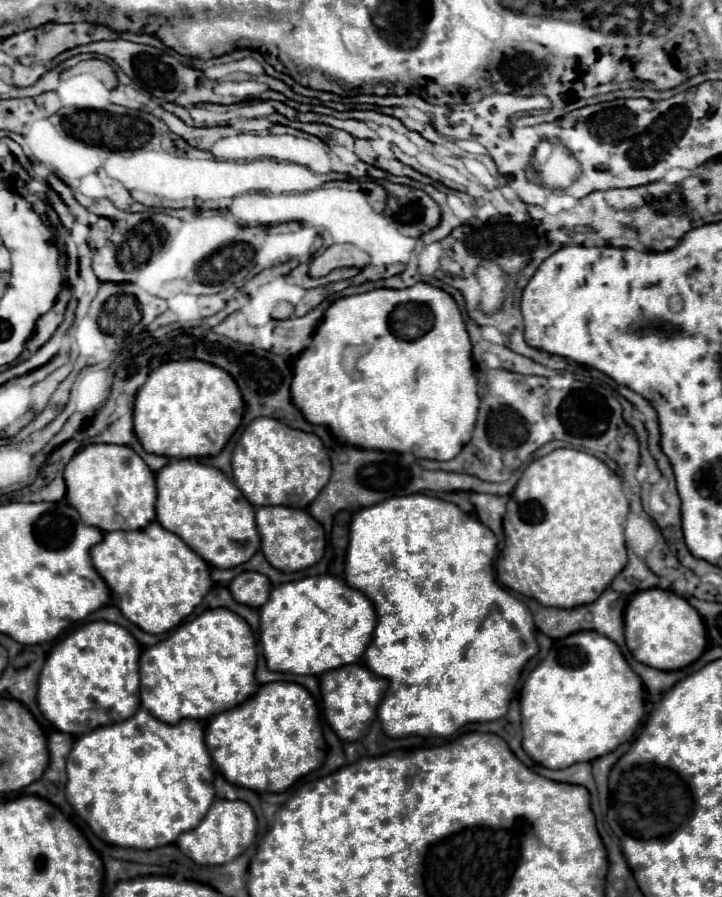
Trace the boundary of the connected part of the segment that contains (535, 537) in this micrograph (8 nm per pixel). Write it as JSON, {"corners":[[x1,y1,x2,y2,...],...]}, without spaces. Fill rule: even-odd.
{"corners":[[558,448,542,456,526,468,512,492,514,504,508,504,503,529,505,546,496,566,497,578,514,592,536,598,542,606,576,608,594,602,604,588,626,566,624,524,628,516,628,498,622,490,620,478,596,456,574,450]]}

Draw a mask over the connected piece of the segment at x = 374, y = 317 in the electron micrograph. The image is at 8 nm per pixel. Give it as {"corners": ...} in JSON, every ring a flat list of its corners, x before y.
{"corners":[[416,282,410,288,404,290,370,290,364,294,354,294,346,298,338,298,324,314,324,322,318,326,312,344,298,356,296,368,294,368,294,380,292,380,292,402,302,410,308,422,320,424,332,430,332,434,346,444,366,448,366,450,394,450,394,452,410,452,418,458,430,458,430,460,452,460,464,444,472,438,478,415,478,381,475,365,472,358,472,346,470,338,462,320,462,314,452,300,450,294,446,294,440,288,434,288,426,282]]}

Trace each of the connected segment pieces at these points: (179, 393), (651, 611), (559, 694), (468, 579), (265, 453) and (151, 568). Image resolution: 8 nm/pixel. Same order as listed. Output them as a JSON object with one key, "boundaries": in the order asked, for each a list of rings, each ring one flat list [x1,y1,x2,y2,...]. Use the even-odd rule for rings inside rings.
{"boundaries":[[[202,360,166,362,152,370,136,394,134,432,146,452,168,458,218,454,242,422,244,402,234,378]],[[648,588,636,592,626,606,626,646,632,656,658,670,680,670,700,658,706,648,706,628,700,614,672,590]],[[594,630,576,632,556,640,544,662,540,662,526,678,520,698,522,710,522,748,526,754,546,768,568,768,576,762,600,758,620,744,628,742,644,716,644,686,638,674,628,666,616,642]],[[426,494,388,498,380,504,362,508,360,512,354,514,352,524,350,524,350,544,348,544,348,552,346,552,344,574,346,574,346,582,352,588,362,590,372,600,376,614,378,614,378,626,376,626,372,642,366,650,366,662,374,674,380,674,390,682,390,688,378,708,380,722,384,726,384,732,390,738,404,738,404,736,412,736,412,734,416,734,416,736,452,736,458,728,462,728,468,722,490,722,490,720,498,720,506,714,524,666,537,654,538,644,534,638,536,628,534,628,528,608,522,602,518,602,512,594,508,594,492,576,490,562,494,560,496,544,498,544,498,540,496,540,494,532,488,526,482,526,482,522,478,522,476,516,462,512,452,502,444,502,440,498,426,496]],[[276,418,252,420,236,442,232,454,234,482,254,506,308,508,326,486,332,466,322,440,316,434,294,430]],[[158,522,148,524,144,530,134,532,106,532,104,540,98,542,92,550,92,564,98,570,98,574,104,578,104,582,112,590,114,604,122,610,122,614,140,626,144,632,150,634,162,634,178,626,186,616,192,614,192,610,202,602,206,592,212,588,210,578,210,566,206,560,202,560,194,550,190,550,182,538,162,528]]]}

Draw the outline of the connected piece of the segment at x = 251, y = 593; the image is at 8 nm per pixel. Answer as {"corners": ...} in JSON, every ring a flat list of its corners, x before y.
{"corners":[[240,572,232,582,230,582,230,592,236,602,246,604,250,608,260,608,266,598,270,596,272,584,268,576,260,572]]}

